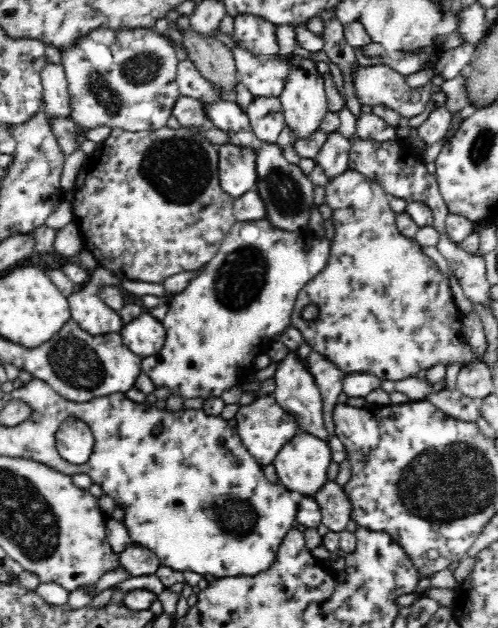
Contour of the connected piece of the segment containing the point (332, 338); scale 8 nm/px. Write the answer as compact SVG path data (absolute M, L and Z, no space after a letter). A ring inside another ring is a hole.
M348 169L328 177L324 190L324 204L331 210L330 220L334 226L334 236L328 246L330 253L326 267L300 288L291 320L291 326L302 334L304 344L344 374L370 374L381 381L396 382L435 364L460 361L462 366L474 362L474 355L465 344L464 316L454 304L448 281L436 262L424 254L419 242L400 232L395 222L397 214L390 207L390 195L384 188ZM308 304L318 307L318 316L306 321L301 318L301 309Z

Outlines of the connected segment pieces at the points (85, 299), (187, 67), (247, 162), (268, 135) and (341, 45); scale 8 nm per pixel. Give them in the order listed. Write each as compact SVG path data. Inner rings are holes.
M98 267L90 272L84 286L67 297L71 318L82 329L94 335L121 332L126 324L119 313L116 314L101 297L104 286L119 284L119 277L108 270Z
M190 60L180 61L176 68L176 82L179 91L184 96L192 96L200 102L218 100L218 95L212 91L212 86L204 77L200 77L196 65Z
M228 143L219 149L219 179L222 190L234 199L257 188L258 148Z
M278 96L254 98L249 104L247 117L255 135L264 143L275 143L287 125Z
M337 17L324 21L321 36L324 40L323 50L336 72L339 87L345 94L347 108L357 117L362 102L355 85L355 73L360 65L356 60L354 48L345 40L343 24Z

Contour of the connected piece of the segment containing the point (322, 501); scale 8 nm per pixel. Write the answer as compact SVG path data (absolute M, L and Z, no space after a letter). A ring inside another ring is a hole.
M327 478L313 497L321 508L321 522L334 532L346 531L350 522L350 503L341 484Z

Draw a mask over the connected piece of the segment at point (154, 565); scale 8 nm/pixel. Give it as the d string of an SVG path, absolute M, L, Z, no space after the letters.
M131 544L119 553L121 568L130 577L150 576L161 567L158 557L148 548Z

